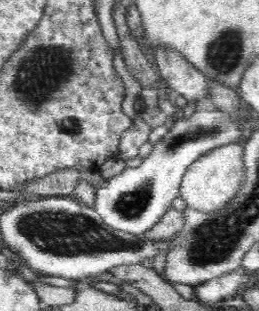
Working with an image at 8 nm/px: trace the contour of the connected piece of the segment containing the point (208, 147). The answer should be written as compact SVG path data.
M224 110L195 111L188 121L180 121L178 118L178 123L173 119L171 122L174 127L168 125L164 139L156 142L154 151L142 159L138 167L126 167L122 173L103 180L98 186L93 209L109 228L134 235L152 229L172 209L174 199L179 197L181 181L188 167L208 152L242 139L240 125Z

